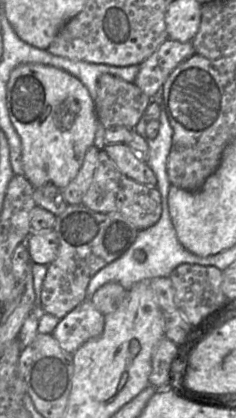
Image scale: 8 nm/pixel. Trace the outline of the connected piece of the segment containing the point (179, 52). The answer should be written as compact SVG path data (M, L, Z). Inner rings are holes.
M165 40L157 50L139 64L134 84L153 98L162 88L169 74L184 60L194 55L192 42Z

